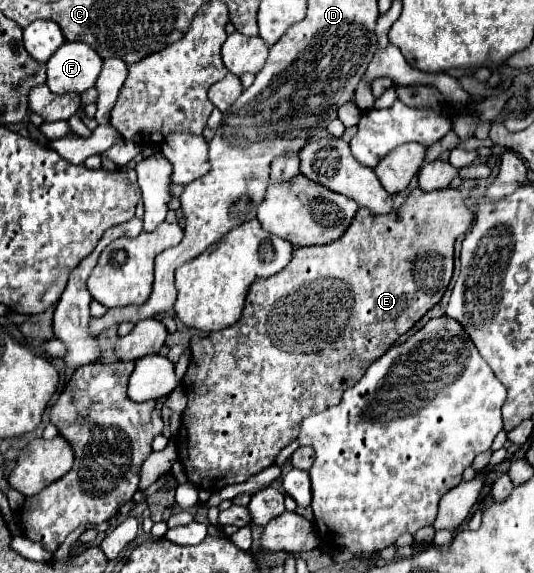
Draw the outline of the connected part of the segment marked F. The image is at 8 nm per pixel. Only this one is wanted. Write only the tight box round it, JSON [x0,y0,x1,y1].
[47,41,103,93]

